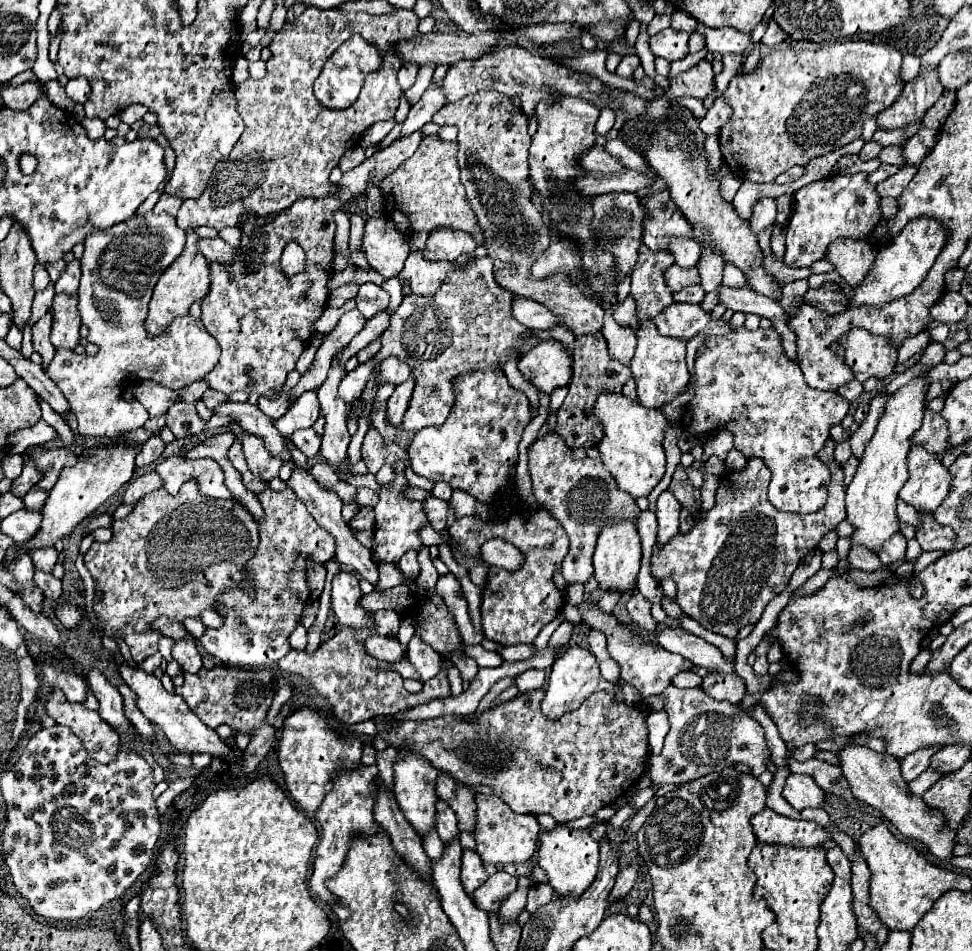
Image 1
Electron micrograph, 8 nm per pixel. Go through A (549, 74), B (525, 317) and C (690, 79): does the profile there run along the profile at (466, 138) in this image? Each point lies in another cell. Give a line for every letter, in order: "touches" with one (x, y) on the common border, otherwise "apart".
A: touches (480, 90)
B: touches (542, 304)
C: apart

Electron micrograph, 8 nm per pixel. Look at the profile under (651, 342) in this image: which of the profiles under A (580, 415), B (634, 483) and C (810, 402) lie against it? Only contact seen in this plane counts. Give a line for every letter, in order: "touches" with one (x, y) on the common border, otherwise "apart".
A: touches (631, 371)
B: touches (646, 406)
C: touches (665, 335)

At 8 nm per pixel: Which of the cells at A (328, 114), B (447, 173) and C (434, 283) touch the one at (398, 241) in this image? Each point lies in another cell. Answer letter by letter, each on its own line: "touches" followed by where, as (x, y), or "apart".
A: apart
B: touches (398, 229)
C: touches (403, 264)

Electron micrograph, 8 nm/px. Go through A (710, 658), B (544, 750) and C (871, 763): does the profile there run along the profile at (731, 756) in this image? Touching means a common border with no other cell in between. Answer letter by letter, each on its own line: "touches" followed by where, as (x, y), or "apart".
A: apart
B: touches (647, 764)
C: apart

